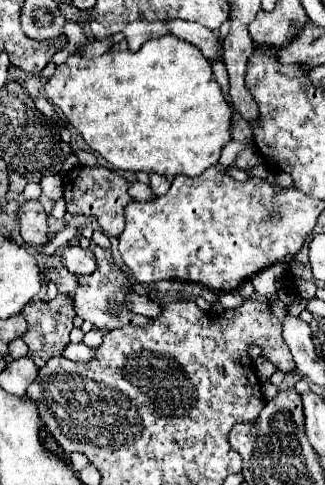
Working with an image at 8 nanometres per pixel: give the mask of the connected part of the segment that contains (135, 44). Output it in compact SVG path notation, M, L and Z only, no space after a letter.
M129 22L123 34L129 44L129 50L137 52L147 40L167 34L167 26L163 22Z

